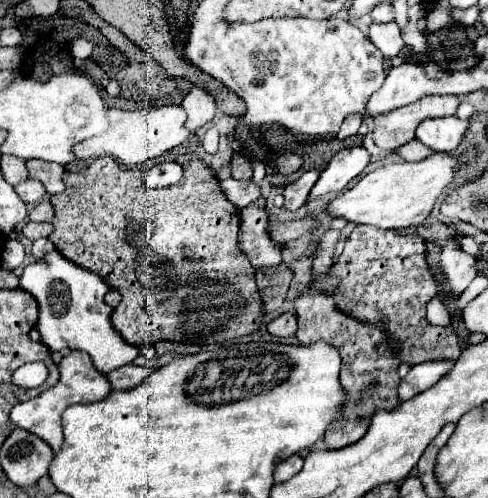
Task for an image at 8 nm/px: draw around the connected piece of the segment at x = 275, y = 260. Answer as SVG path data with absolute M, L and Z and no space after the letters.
M242 208L240 210L240 252L246 254L254 268L270 268L280 264L280 248L270 234L266 234L268 212L262 208Z

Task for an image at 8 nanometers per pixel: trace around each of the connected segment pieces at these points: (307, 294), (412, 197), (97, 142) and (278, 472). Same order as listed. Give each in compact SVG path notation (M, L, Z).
M328 230L322 236L322 240L316 244L312 278L306 284L306 288L300 290L300 296L294 302L296 316L298 316L298 332L296 332L298 344L308 346L318 340L326 340L340 350L340 356L342 356L340 384L346 392L346 408L342 408L342 414L356 414L354 418L334 420L328 426L328 430L324 434L324 442L328 448L344 448L344 446L360 440L366 434L366 430L370 426L370 418L378 408L392 410L400 404L400 400L398 400L398 384L400 384L398 364L400 362L394 354L396 350L394 350L394 344L390 342L390 334L386 332L386 328L368 324L368 322L360 322L360 320L344 314L330 296L326 296L324 292L310 286L314 278L328 274L332 250L338 242L338 236L340 236L338 230Z
M434 154L422 162L394 162L384 164L366 174L354 188L338 194L328 204L332 218L344 218L352 224L368 224L382 230L400 230L426 220L432 212L436 196L452 184L456 174L456 160L448 154Z
M160 106L152 110L108 110L108 128L96 136L82 140L72 148L74 158L86 160L86 158L100 158L100 156L112 156L120 166L124 168L136 168L144 164L146 160L154 160L174 146L182 144L184 138L188 138L192 132L184 126L186 114L180 106Z
M292 454L290 458L282 460L276 468L274 468L274 480L276 482L286 482L288 478L292 478L294 474L298 474L302 470L304 460L298 454Z

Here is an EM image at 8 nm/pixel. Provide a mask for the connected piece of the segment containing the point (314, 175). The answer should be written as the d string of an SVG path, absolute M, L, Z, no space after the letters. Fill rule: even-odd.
M308 170L308 172L304 172L300 176L300 180L288 184L284 188L284 192L282 192L282 196L284 196L284 208L286 210L298 210L300 206L304 206L304 202L308 198L312 186L316 184L318 176L320 176L318 170Z

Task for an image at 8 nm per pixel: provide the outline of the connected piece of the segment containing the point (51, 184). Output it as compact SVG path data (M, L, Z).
M28 160L26 168L28 168L30 178L40 180L44 184L48 194L60 194L64 190L64 182L62 182L64 166L62 164L52 164L52 162L42 162L42 160Z

